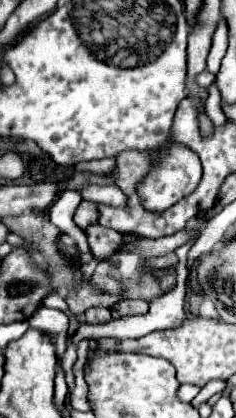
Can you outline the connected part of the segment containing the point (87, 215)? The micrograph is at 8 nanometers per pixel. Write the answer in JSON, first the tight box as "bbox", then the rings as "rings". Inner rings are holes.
{"bbox":[74,201,98,229],"rings":[[[82,201],[76,209],[76,215],[74,215],[74,221],[80,229],[86,229],[88,225],[94,225],[98,223],[98,207],[96,203],[92,201]]]}

